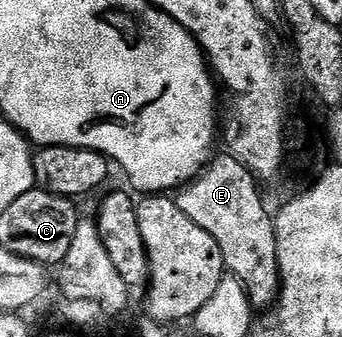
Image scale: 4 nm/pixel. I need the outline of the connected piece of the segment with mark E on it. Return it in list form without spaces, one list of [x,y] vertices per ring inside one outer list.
[[[218,154],[210,159],[208,167],[196,179],[192,179],[176,192],[175,201],[179,209],[183,209],[183,213],[187,213],[191,221],[195,221],[195,225],[199,225],[199,229],[204,229],[206,233],[211,233],[211,237],[215,237],[215,245],[219,245],[219,253],[223,253],[226,272],[241,282],[254,312],[265,313],[276,308],[281,297],[277,225],[271,211],[269,215],[264,201],[261,200],[261,191],[257,188],[259,186],[257,176],[252,175],[233,154],[224,154]]]

